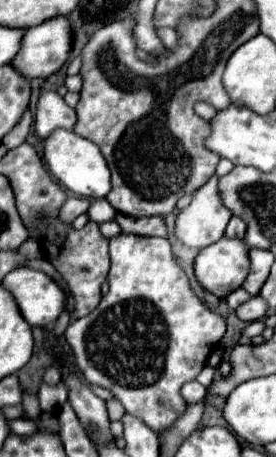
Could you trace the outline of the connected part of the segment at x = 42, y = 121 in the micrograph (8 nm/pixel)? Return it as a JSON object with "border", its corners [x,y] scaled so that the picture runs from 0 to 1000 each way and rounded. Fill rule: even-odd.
{"border":[[[163,199],[141,212],[127,252],[127,287],[141,300],[178,300],[192,282],[264,282],[272,265],[272,239],[257,239],[199,199]]]}

